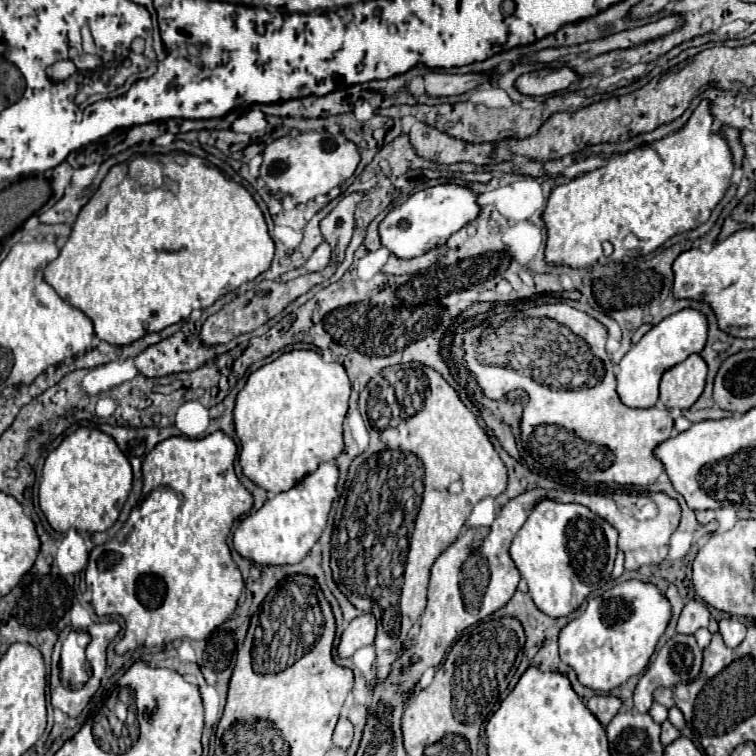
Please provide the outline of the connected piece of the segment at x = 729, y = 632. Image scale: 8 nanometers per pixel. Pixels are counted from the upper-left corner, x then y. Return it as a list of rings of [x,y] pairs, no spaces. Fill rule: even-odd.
[[[727,617],[727,619],[719,621],[719,633],[723,635],[723,641],[727,647],[737,647],[743,641],[745,631],[747,631],[747,627],[737,619]]]

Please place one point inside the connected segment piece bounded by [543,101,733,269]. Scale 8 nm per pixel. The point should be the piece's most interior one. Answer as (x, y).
(640, 199)

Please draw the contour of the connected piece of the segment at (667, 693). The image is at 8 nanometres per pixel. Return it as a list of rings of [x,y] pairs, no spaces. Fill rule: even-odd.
[[[659,689],[659,691],[655,691],[655,701],[661,703],[661,705],[665,705],[667,709],[675,707],[675,701],[673,701],[673,689]]]

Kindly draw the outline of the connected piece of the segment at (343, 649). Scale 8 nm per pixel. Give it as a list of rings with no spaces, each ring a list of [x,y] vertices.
[[[365,613],[361,617],[355,617],[341,635],[341,641],[337,647],[339,657],[341,659],[351,657],[359,647],[373,643],[375,641],[375,625],[377,625],[377,621],[375,621],[373,613]]]

